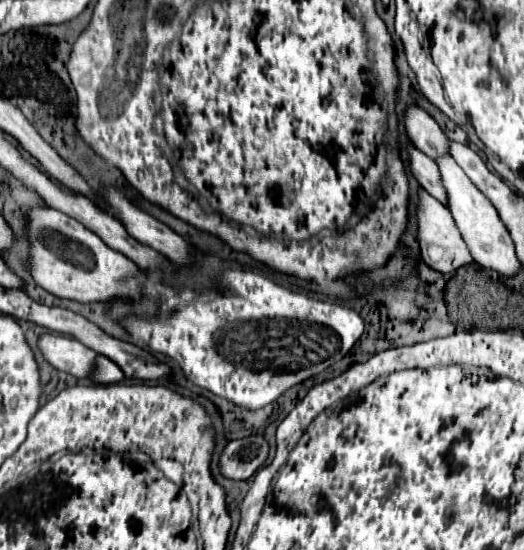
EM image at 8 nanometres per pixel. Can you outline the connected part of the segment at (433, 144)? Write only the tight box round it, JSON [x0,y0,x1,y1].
[404,103,448,159]

